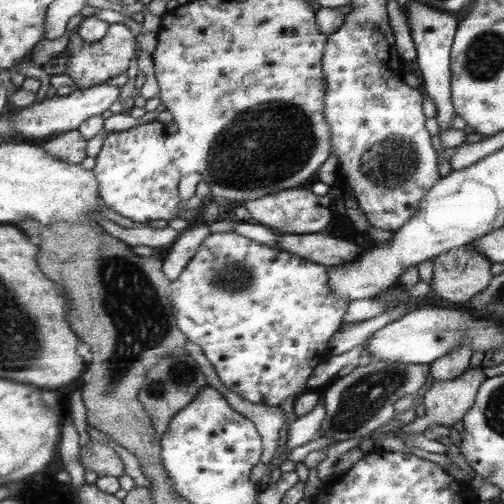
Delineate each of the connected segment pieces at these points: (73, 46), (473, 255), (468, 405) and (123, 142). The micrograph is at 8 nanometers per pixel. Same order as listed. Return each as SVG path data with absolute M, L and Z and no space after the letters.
M121 23L111 25L109 33L100 42L86 42L79 34L79 31L72 37L71 43L66 48L68 64L66 74L68 74L80 88L90 88L108 82L110 78L116 78L125 74L128 64L132 62L136 54L137 41L134 34Z
M471 244L439 254L433 259L433 290L440 298L450 302L462 304L469 302L471 298L481 294L488 287L493 278L490 271L491 266L492 262L489 261L489 258L473 250Z
M481 366L469 368L464 374L452 380L434 381L423 398L425 414L421 417L417 416L413 422L403 426L402 431L405 433L423 434L428 428L436 426L452 427L454 423L462 421L466 417L467 412L475 405L478 389L481 388L481 384L485 380L486 376Z
M159 121L133 126L130 130L117 133L109 133L101 153L97 157L97 166L94 168L98 180L100 180L100 189L103 194L103 200L107 207L116 211L124 218L128 218L134 224L148 224L154 220L172 221L180 214L178 204L180 204L180 196L178 196L178 182L180 182L180 172L176 168L176 164L168 158L166 148L164 148L164 140L166 140L166 130L164 125Z

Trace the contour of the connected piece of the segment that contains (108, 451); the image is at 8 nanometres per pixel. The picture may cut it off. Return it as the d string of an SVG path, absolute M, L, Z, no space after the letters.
M94 440L89 447L84 447L81 461L87 470L93 470L102 476L116 476L120 478L124 473L124 463L118 453L108 442Z

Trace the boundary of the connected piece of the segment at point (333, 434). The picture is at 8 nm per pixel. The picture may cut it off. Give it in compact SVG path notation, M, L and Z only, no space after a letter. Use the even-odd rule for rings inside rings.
M372 360L368 365L360 366L354 368L354 370L344 377L338 377L335 382L332 382L328 385L326 394L324 394L323 403L325 404L325 417L320 425L320 430L325 432L325 436L322 438L326 439L329 443L335 441L349 440L350 438L357 438L358 436L363 436L371 433L372 431L390 423L393 420L394 408L393 404L404 398L404 396L415 395L419 388L422 388L426 384L426 376L431 372L431 365L429 364L414 364L414 363L405 363L405 362L396 362L396 361L380 361Z

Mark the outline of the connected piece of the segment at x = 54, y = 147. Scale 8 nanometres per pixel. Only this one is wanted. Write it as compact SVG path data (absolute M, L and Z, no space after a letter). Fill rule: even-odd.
M81 130L68 132L52 138L42 146L48 154L62 158L70 164L82 164L88 158L88 140L84 138Z

